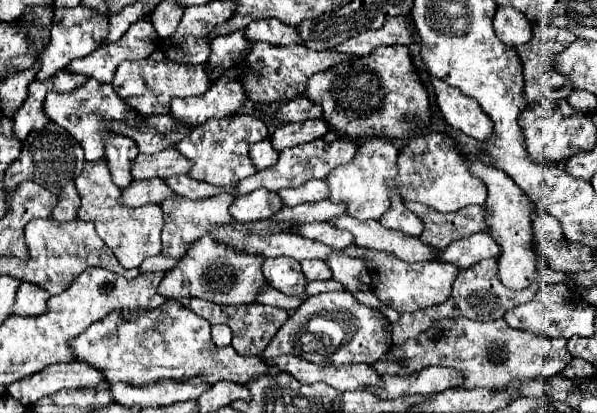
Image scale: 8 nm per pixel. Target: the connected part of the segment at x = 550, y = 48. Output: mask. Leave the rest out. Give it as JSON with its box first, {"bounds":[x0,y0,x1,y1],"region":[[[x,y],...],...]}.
{"bounds":[515,23,577,105],"region":[[[535,23],[533,25],[533,39],[525,45],[515,47],[517,55],[523,63],[523,99],[527,101],[527,105],[537,105],[543,101],[557,101],[557,99],[565,99],[571,93],[571,85],[567,83],[567,79],[563,79],[553,67],[551,67],[551,57],[555,57],[555,53],[563,51],[565,47],[569,47],[573,41],[577,39],[577,35],[573,35],[567,29],[561,27],[553,27],[553,25],[541,25]]]}

